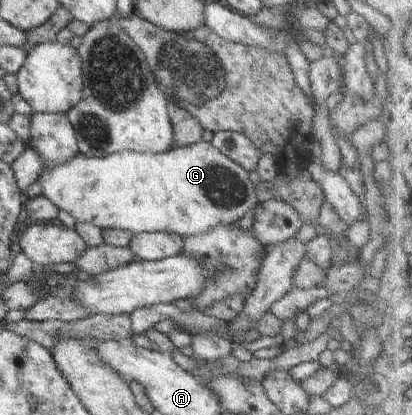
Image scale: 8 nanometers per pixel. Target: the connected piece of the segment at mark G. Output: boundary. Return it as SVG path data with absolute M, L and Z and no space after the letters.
M204 140L187 146L176 146L167 152L159 154L143 154L140 152L116 152L106 157L86 157L84 154L78 154L68 163L58 164L55 166L44 165L39 179L42 186L42 195L46 196L59 210L68 211L76 220L84 220L97 225L100 229L112 228L119 230L128 230L133 234L140 232L166 232L181 235L184 238L188 236L197 236L198 234L208 233L211 229L217 228L219 225L232 225L238 219L242 219L250 209L260 204L257 193L254 191L254 185L250 181L249 173L237 163L234 163L229 157L226 157L219 149L216 149L211 142Z

